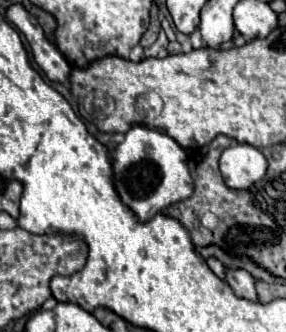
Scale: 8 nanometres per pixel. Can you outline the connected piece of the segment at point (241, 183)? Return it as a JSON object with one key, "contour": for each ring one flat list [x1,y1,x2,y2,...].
{"contour":[[234,144,220,156,222,178,230,188,242,190,258,182,266,174,264,154,250,144]]}

